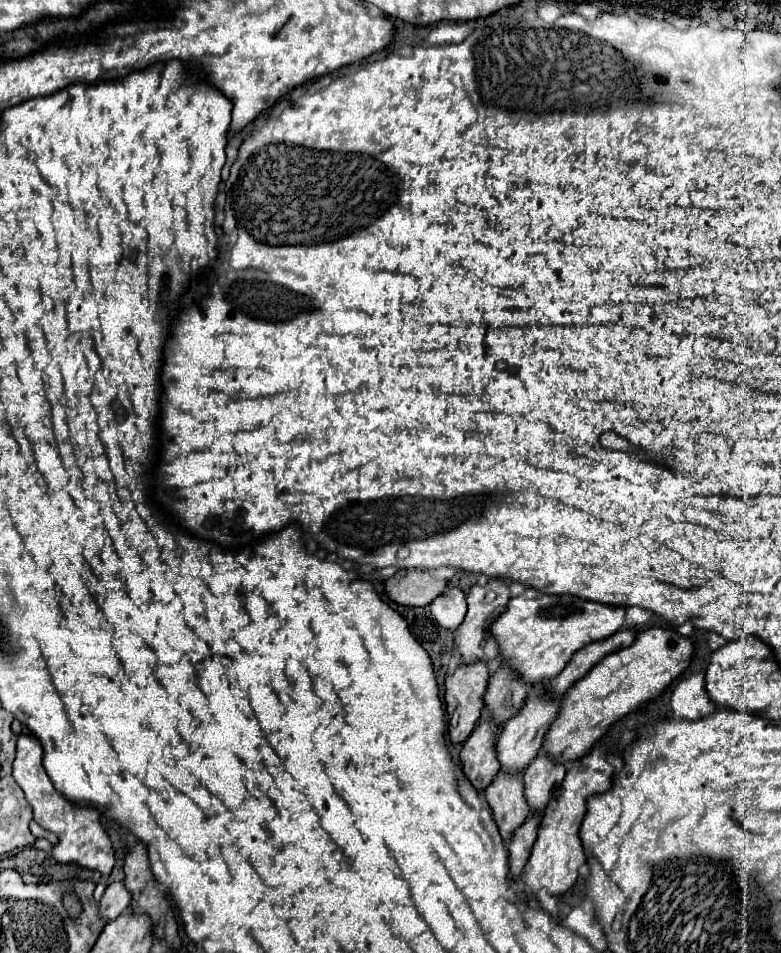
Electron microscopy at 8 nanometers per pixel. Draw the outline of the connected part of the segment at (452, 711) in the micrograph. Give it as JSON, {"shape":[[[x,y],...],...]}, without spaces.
{"shape":[[[482,661],[470,665],[458,665],[458,669],[446,677],[446,713],[448,713],[448,735],[450,743],[464,743],[474,731],[480,715],[482,715],[482,697],[488,683],[488,667]]]}

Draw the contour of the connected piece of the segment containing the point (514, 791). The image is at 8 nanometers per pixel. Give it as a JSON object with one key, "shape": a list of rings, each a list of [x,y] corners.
{"shape":[[[500,771],[486,787],[484,799],[488,801],[488,807],[504,841],[508,841],[512,833],[526,821],[526,815],[530,815],[520,775],[508,777]]]}

